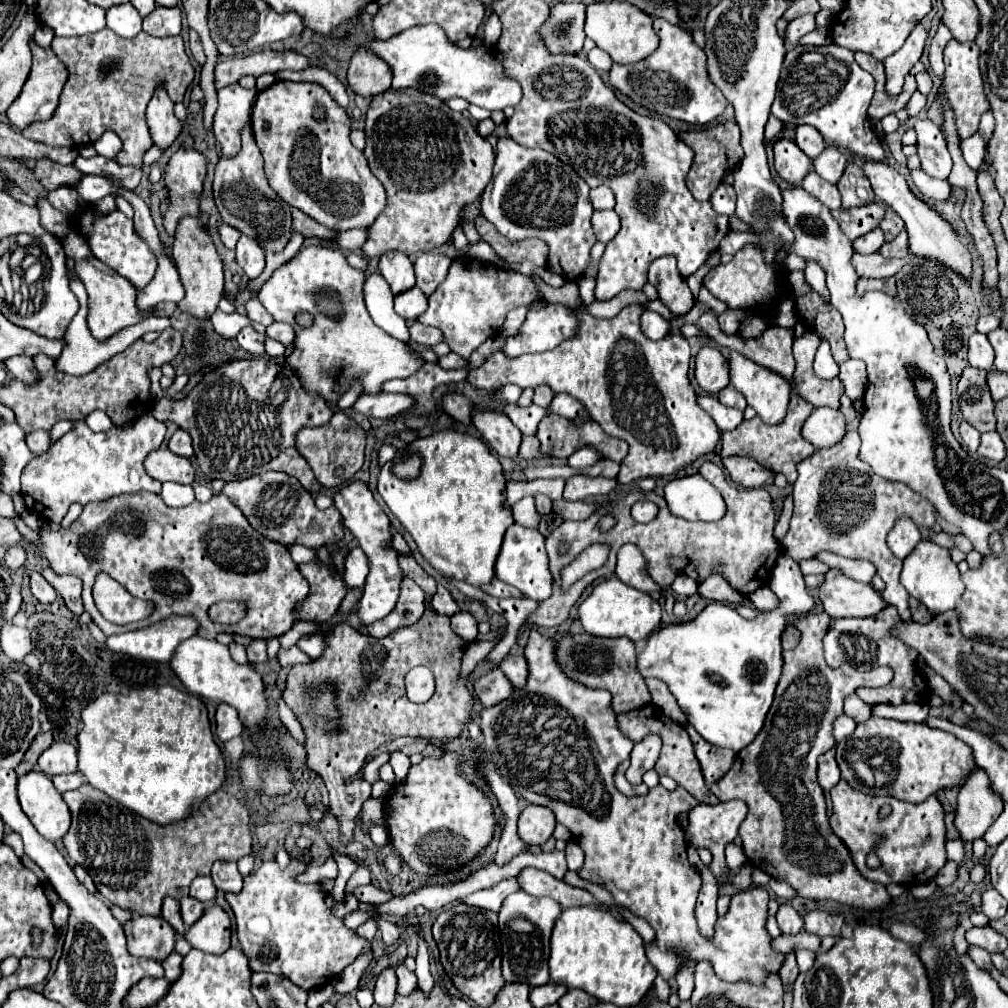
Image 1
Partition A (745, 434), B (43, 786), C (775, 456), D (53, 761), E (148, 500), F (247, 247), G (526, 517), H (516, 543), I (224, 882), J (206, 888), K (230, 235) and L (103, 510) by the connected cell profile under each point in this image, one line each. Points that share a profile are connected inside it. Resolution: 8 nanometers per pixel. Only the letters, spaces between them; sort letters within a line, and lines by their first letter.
A C
B
D
E L
F
G
H
I
J
K

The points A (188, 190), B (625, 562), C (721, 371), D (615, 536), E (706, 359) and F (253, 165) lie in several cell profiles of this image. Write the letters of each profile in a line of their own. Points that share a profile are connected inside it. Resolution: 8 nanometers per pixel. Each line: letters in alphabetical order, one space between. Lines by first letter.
A
B
C E
D
F

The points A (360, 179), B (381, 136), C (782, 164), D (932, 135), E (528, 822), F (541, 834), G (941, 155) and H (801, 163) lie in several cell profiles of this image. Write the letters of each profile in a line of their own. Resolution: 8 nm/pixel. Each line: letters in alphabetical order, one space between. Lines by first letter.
A
B
C H
D G
E F

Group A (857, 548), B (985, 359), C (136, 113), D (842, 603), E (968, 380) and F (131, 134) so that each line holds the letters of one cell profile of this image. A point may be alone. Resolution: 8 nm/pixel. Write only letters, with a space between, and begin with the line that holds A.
A
B
C F
D
E

